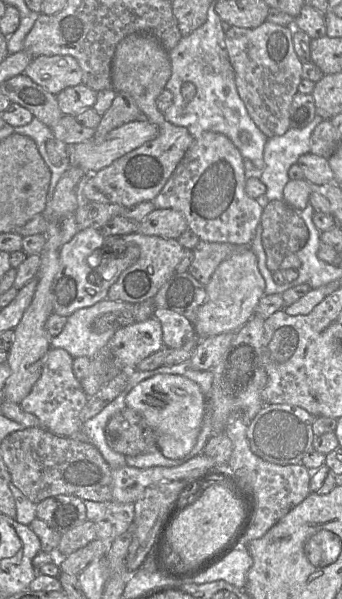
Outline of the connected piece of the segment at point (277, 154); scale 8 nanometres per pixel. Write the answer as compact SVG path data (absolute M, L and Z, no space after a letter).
M316 115L304 128L290 127L283 135L268 138L263 153L265 166L259 179L267 187L268 201L284 201L283 189L290 180L288 170L300 156L310 153L311 134L322 119Z

